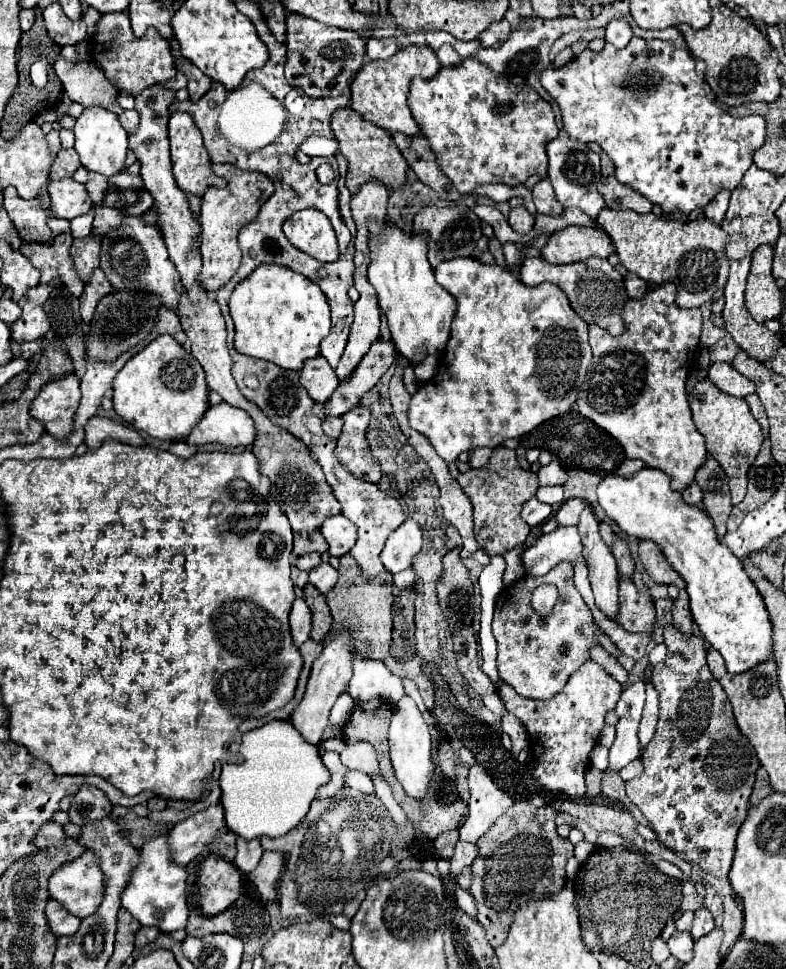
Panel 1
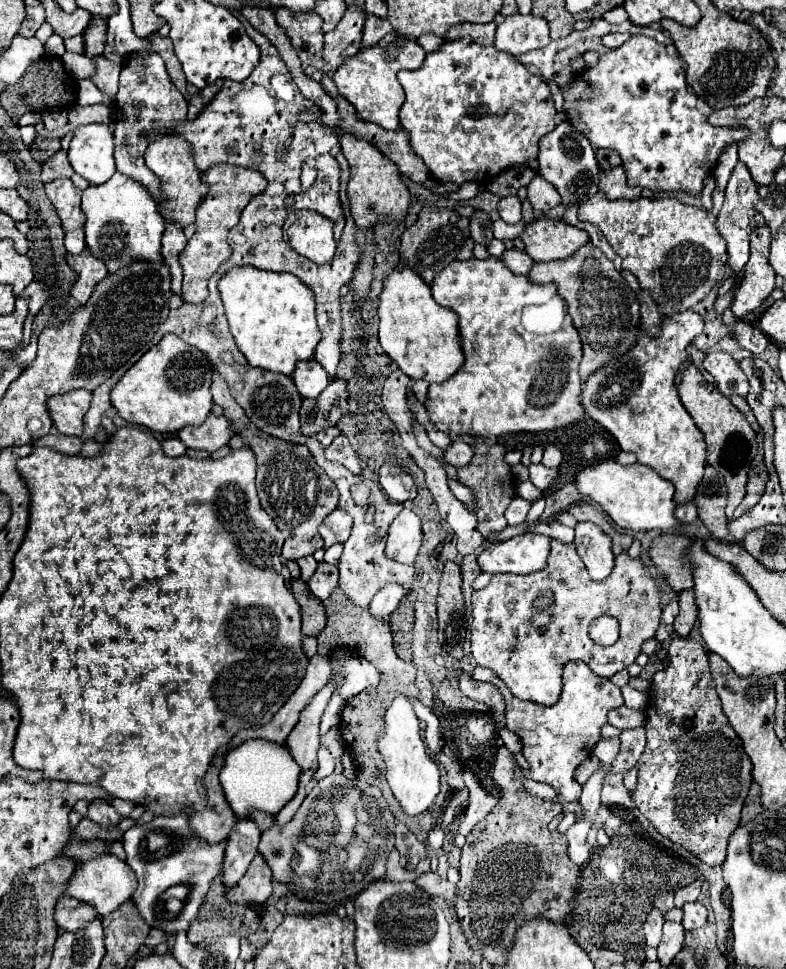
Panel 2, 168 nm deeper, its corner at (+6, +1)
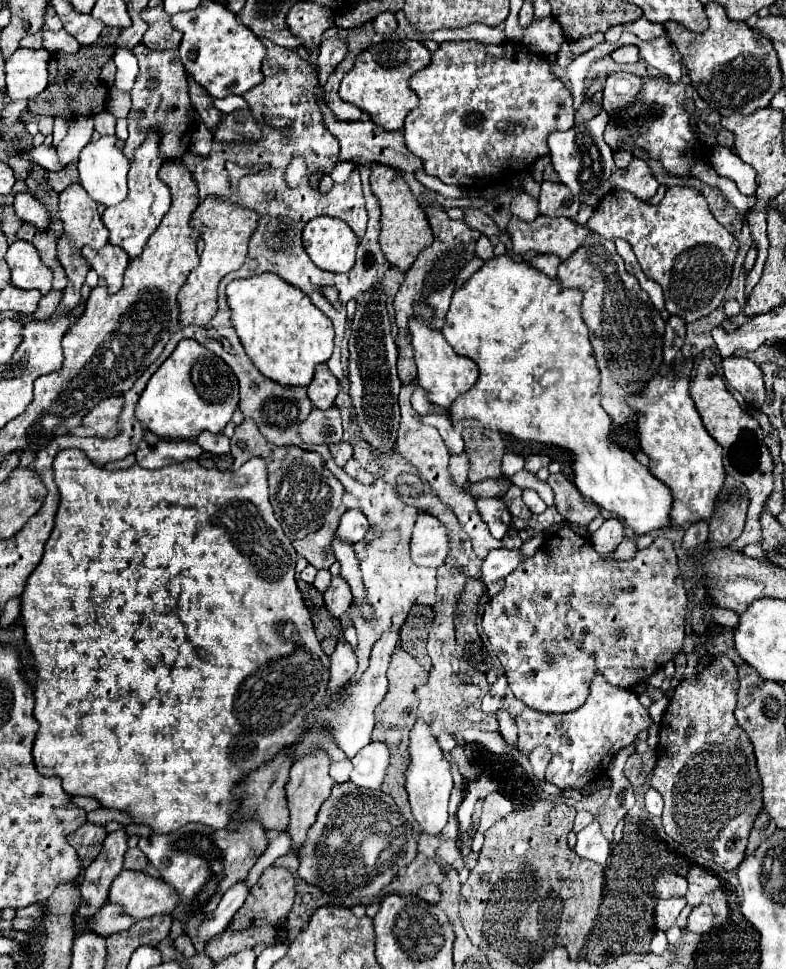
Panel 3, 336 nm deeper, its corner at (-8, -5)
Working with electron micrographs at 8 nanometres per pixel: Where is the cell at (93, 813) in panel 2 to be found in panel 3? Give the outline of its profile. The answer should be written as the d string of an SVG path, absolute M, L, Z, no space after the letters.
M120 828L112 834L106 836L104 848L98 854L98 858L84 870L82 884L80 884L80 906L78 906L78 916L88 920L98 910L108 902L108 892L110 892L110 882L118 876L118 872L124 870L124 852L128 850L126 846L126 830Z

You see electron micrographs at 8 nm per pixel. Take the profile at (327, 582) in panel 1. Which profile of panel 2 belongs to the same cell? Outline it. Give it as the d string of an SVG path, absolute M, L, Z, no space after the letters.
M320 562L314 576L308 580L310 592L320 600L326 600L336 588L336 584L338 584L338 568L328 562Z

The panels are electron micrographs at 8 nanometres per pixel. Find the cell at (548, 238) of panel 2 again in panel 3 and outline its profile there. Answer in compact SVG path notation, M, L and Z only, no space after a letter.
M542 214L532 222L512 216L506 230L512 240L512 252L524 254L534 250L540 254L556 254L560 260L566 260L590 232L570 218L550 218Z

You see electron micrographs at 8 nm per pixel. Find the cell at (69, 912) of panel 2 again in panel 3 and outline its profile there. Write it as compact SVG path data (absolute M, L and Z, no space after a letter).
M106 904L94 918L88 920L88 926L100 934L100 936L112 936L116 932L122 932L122 930L128 930L132 924L136 922L136 918L130 918L122 906L118 904Z

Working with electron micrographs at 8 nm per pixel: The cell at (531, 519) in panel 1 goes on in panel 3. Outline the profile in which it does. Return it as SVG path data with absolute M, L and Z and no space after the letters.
M514 498L506 504L506 510L512 514L512 516L518 516L518 518L530 518L530 510L526 508L526 504L522 502L522 498Z

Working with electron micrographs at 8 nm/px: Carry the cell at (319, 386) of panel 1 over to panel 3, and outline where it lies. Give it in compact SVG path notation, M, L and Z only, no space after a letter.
M320 364L316 368L312 384L308 386L308 398L316 408L328 410L330 406L334 406L336 394L338 394L338 380L330 374L326 364Z

